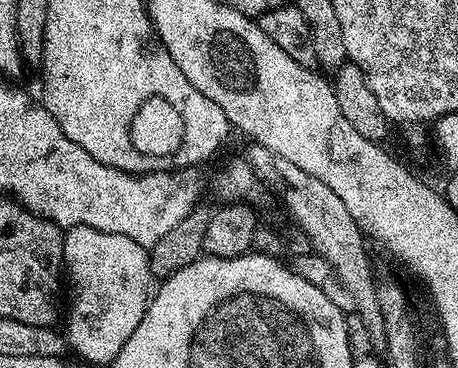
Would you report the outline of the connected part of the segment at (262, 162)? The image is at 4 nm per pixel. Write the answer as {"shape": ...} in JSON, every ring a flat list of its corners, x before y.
{"shape":[[258,152,256,160,247,160,253,173,265,185,268,184,284,199,284,204,288,207,287,215,299,225,301,230,310,238,315,255,326,258,330,266,346,290,356,303,355,315,362,318,366,330,372,339,373,349,384,348,384,319,382,310,378,306,377,280,372,278,372,266,368,262,368,248,365,237,362,235,359,226,350,218,350,210,346,210,346,205,326,182,318,182,314,174,306,174,306,170,298,170,294,162,286,162,286,158,278,158,278,154,273,152,266,154]]}

